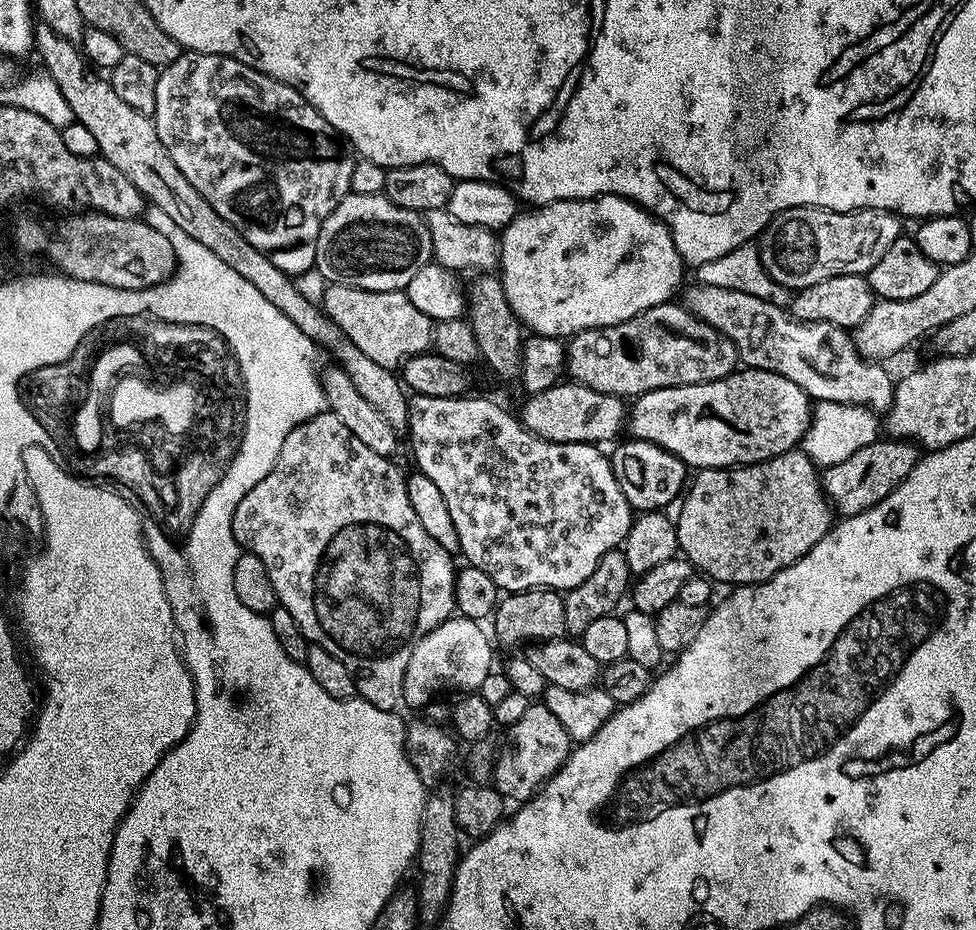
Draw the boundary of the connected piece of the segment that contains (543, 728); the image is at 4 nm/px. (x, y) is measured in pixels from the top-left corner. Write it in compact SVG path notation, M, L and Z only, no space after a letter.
M542 702L529 703L526 714L522 714L518 722L507 725L506 732L508 737L499 745L490 784L505 801L527 802L543 788L544 781L566 763L574 741Z

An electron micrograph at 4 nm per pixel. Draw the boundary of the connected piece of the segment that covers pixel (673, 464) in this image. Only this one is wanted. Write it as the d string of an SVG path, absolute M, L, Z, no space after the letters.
M631 438L625 441L625 444L615 445L617 448L610 452L610 459L614 478L618 480L622 494L626 494L626 502L630 502L630 506L637 513L667 509L669 507L667 504L672 499L675 501L685 491L686 465L677 456L670 454L670 450L662 450L662 446L654 446L654 442Z

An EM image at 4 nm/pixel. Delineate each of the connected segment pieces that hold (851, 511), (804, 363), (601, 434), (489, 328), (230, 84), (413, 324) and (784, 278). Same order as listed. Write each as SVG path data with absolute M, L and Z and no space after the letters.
M878 438L870 446L854 450L850 458L823 469L824 495L841 517L868 512L907 478L910 470L914 470L914 466L920 461L921 455L921 449L910 440Z
M699 282L682 296L682 303L689 312L693 312L702 322L714 326L736 347L741 365L758 370L766 370L778 374L782 378L790 378L794 386L802 386L802 390L813 401L842 402L843 404L862 404L877 414L887 413L892 404L894 376L887 372L883 363L868 360L856 349L856 344L845 329L830 322L802 322L792 316L779 304L771 304L768 300L754 298L754 294L742 294L738 290L722 290L722 286L706 286Z
M557 382L550 390L533 392L528 401L518 411L518 419L527 432L533 432L538 438L563 444L595 444L604 446L607 440L615 441L616 435L622 432L626 424L626 404L621 397L614 394L602 394L598 390L590 390L590 386L582 386L575 382Z
M476 274L466 284L466 319L474 330L478 356L488 363L488 368L504 380L514 380L520 372L520 353L522 351L522 325L520 319L510 310L506 302L506 292L496 274Z
M184 50L177 60L163 65L159 74L157 89L154 90L152 123L156 125L158 138L162 138L162 146L166 146L166 154L174 158L174 166L178 166L182 174L186 174L186 182L190 182L190 186L194 186L194 190L198 190L198 194L202 194L202 198L206 198L206 202L210 202L210 206L214 206L214 210L218 210L218 214L222 214L222 218L226 218L226 222L230 222L230 226L234 226L234 230L238 230L238 234L242 234L242 238L250 242L250 246L254 246L259 252L274 254L272 261L274 266L278 266L278 270L293 278L299 278L303 272L313 271L316 266L315 242L322 230L322 222L326 222L338 202L342 202L342 198L346 198L352 190L350 177L354 171L354 162L358 158L352 145L338 130L334 130L334 126L330 126L330 122L326 122L326 118L322 118L322 114L318 114L314 106L308 104L306 98L302 98L298 90L229 56Z
M328 284L322 297L324 313L342 330L362 354L366 354L378 366L399 369L405 360L429 351L432 347L433 321L414 302L410 302L407 291L379 292L355 288L353 284Z
M788 208L777 214L760 233L760 261L766 274L789 290L814 286L814 282L835 276L863 276L878 266L878 258L882 258L882 254L886 254L886 250L890 250L890 246L894 246L896 239L902 235L900 224L901 217L896 213L879 212L877 208L857 208L854 212L831 212L828 208Z

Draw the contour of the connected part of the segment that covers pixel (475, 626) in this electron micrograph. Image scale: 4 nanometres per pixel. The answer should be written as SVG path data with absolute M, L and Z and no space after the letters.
M456 614L425 634L422 642L414 646L414 654L410 654L410 666L406 666L404 704L407 707L423 709L440 696L439 692L448 692L451 688L457 688L460 694L479 690L486 676L494 670L493 641L489 633L487 636L480 628L483 627L477 621Z

